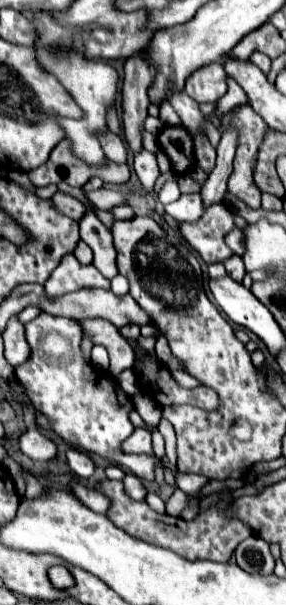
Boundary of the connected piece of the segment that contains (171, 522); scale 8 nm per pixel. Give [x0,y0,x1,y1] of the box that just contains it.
[95,479,251,563]

